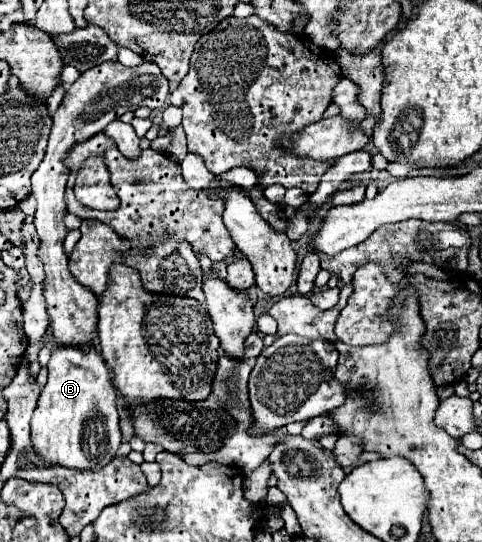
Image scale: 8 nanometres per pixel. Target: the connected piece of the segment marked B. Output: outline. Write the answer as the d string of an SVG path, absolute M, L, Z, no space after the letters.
M54 347L48 383L32 415L32 447L46 467L62 465L76 471L100 471L116 457L120 447L116 389L96 349L86 353L74 347Z

